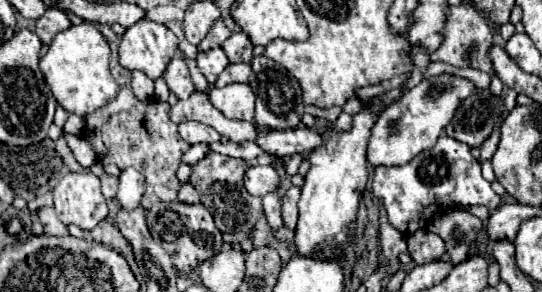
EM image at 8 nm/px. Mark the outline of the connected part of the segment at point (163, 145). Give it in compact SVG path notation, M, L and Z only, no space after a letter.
M98 26L98 30L104 34L104 38L110 44L112 56L110 56L110 72L114 76L114 80L120 86L118 96L108 102L106 106L98 108L96 112L86 116L86 128L82 132L82 138L86 138L96 154L98 160L102 164L116 164L118 168L136 168L138 172L144 174L146 178L146 192L142 196L142 206L150 208L156 202L174 202L180 182L176 180L174 172L180 166L180 158L182 154L190 148L190 144L186 144L180 134L176 124L168 118L170 112L170 104L168 102L146 102L142 104L132 88L130 88L130 72L126 68L122 68L118 64L118 44L120 38L110 30L110 26Z

